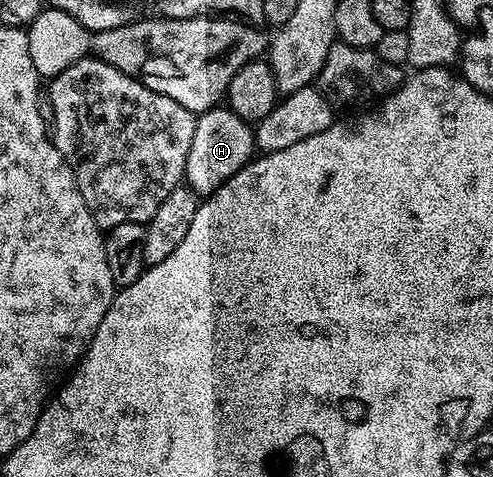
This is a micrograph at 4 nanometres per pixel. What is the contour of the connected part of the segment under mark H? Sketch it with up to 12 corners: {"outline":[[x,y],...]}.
{"outline":[[229,107],[197,114],[185,184],[209,195],[256,153]]}

